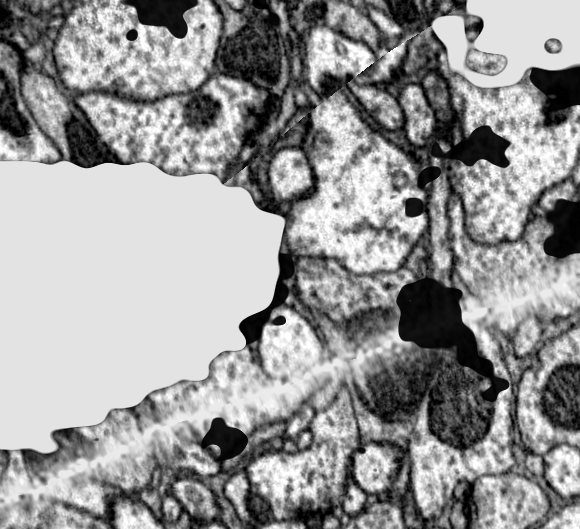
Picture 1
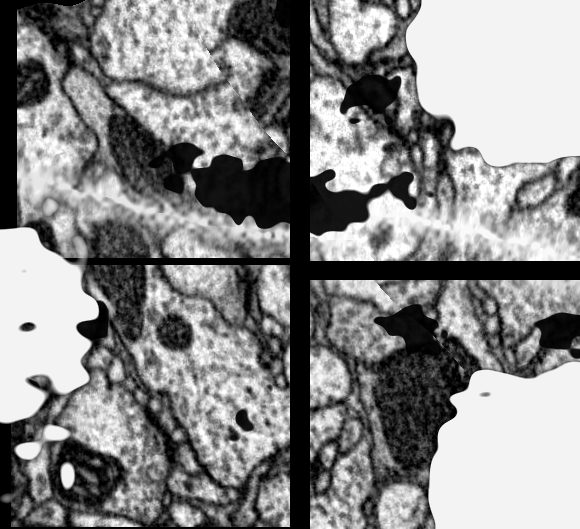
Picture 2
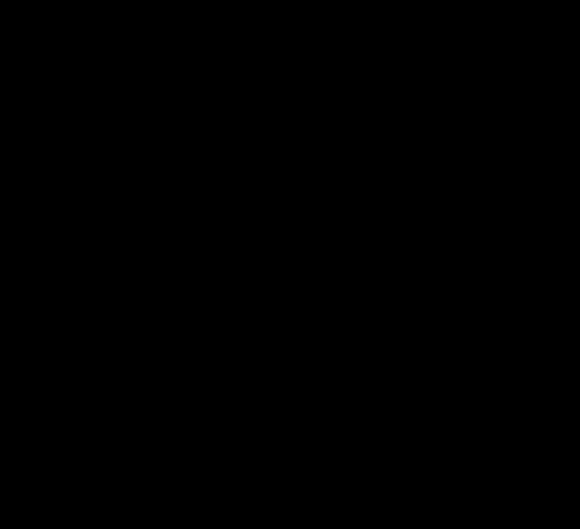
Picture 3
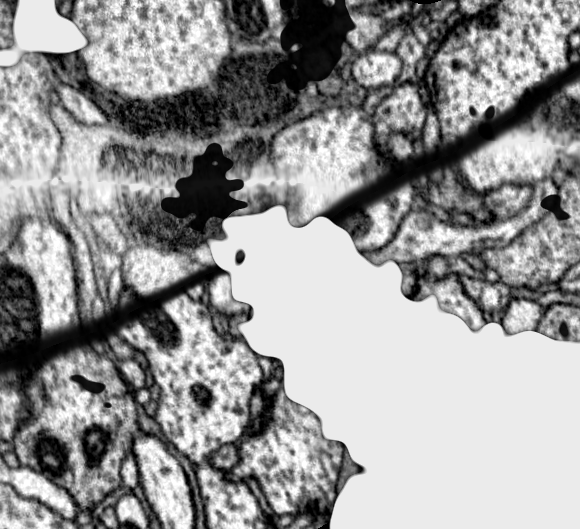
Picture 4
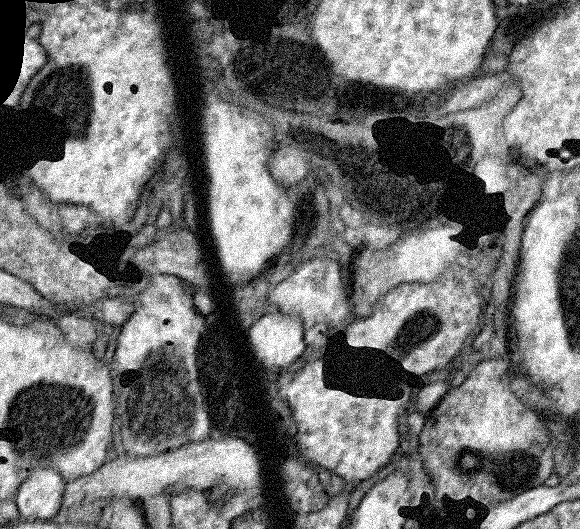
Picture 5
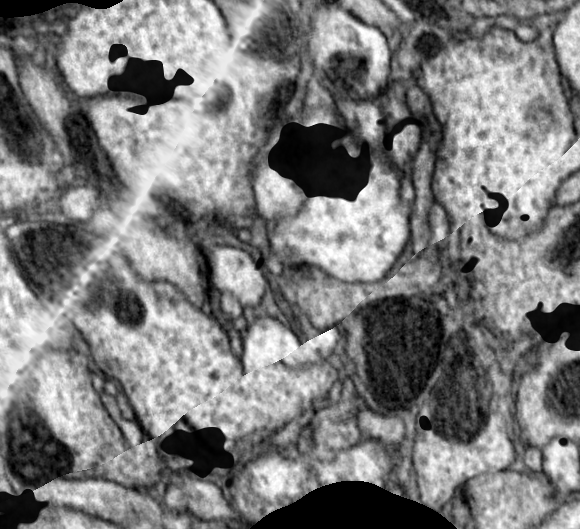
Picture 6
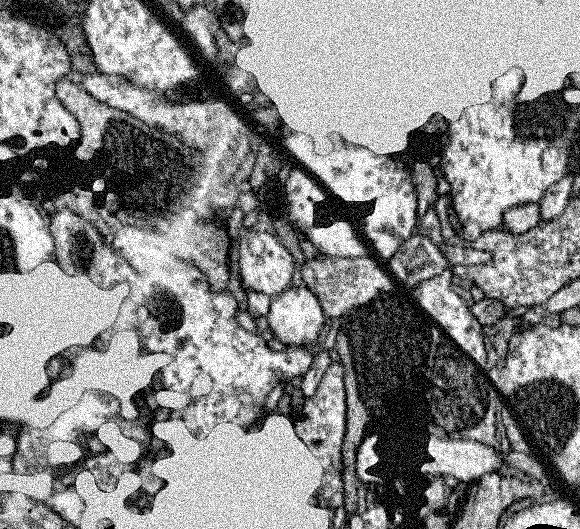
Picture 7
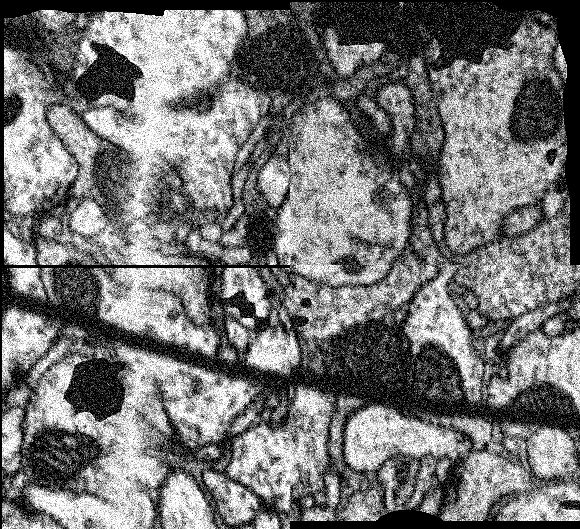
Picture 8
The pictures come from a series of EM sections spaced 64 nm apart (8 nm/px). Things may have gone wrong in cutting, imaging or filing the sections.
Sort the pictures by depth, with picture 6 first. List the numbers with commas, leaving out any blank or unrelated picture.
6, 1, 2, 8, 7, 5, 4

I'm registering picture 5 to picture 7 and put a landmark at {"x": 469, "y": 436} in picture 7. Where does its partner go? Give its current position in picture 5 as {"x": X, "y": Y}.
{"x": 143, "y": 453}

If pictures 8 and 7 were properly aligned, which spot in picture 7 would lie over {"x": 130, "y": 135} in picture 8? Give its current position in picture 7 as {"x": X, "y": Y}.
{"x": 135, "y": 100}

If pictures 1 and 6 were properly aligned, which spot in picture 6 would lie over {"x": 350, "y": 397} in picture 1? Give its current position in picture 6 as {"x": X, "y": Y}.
{"x": 350, "y": 395}

